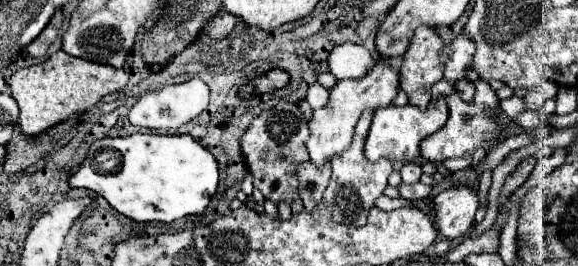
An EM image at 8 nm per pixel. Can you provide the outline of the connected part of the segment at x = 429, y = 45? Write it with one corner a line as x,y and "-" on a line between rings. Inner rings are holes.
429,26
415,30
415,36
403,54
399,88
409,96
409,104
425,110
431,102
431,86
443,78
445,54
443,40

